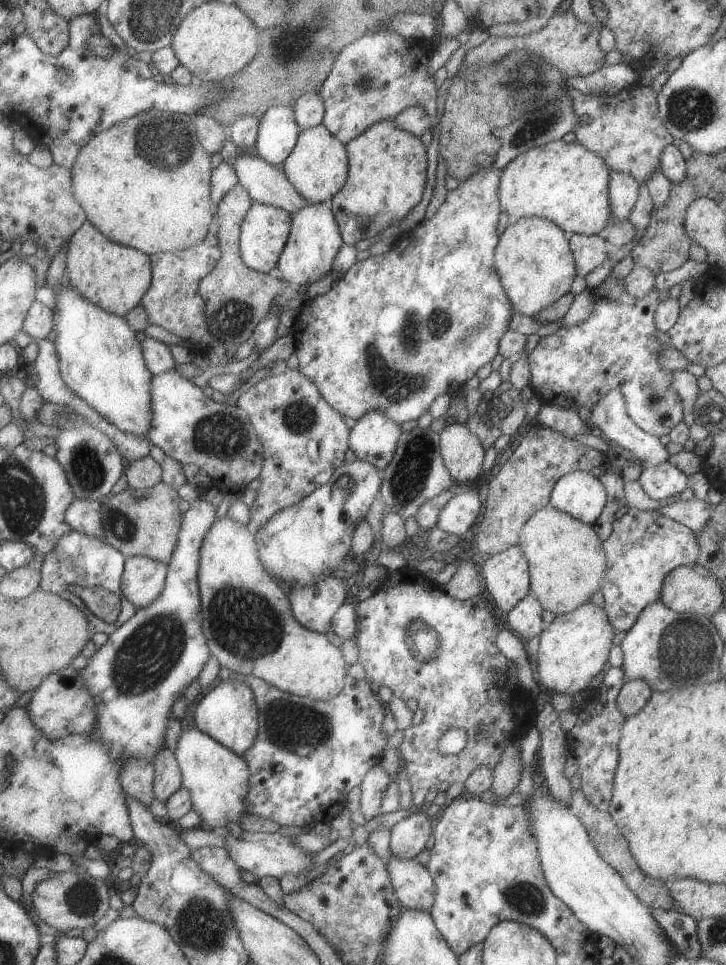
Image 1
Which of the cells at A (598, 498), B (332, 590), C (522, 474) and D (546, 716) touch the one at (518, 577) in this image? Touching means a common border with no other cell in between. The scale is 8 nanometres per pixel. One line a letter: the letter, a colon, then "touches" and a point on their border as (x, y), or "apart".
A: apart
B: apart
C: touches (502, 549)
D: apart

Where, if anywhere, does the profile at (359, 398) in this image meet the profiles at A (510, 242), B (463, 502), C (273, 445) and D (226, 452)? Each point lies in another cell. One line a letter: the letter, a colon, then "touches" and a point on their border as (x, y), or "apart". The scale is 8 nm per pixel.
A: touches (498, 277)
B: apart
C: touches (318, 392)
D: apart

